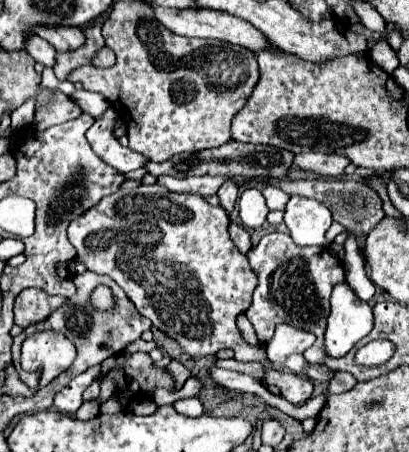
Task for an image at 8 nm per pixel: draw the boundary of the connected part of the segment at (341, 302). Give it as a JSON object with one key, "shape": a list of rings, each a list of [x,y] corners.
{"shape":[[[337,284],[331,296],[331,314],[327,318],[325,354],[329,358],[345,356],[373,328],[371,306],[355,296],[349,284]]]}

